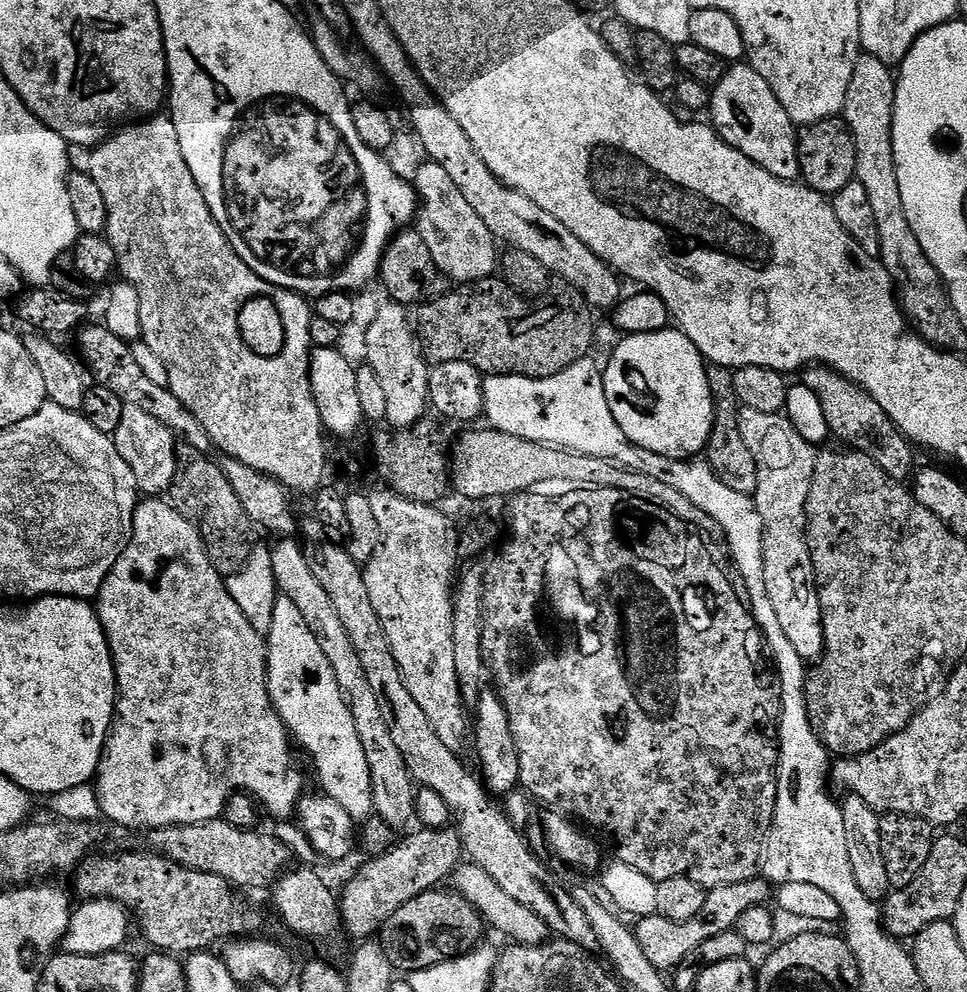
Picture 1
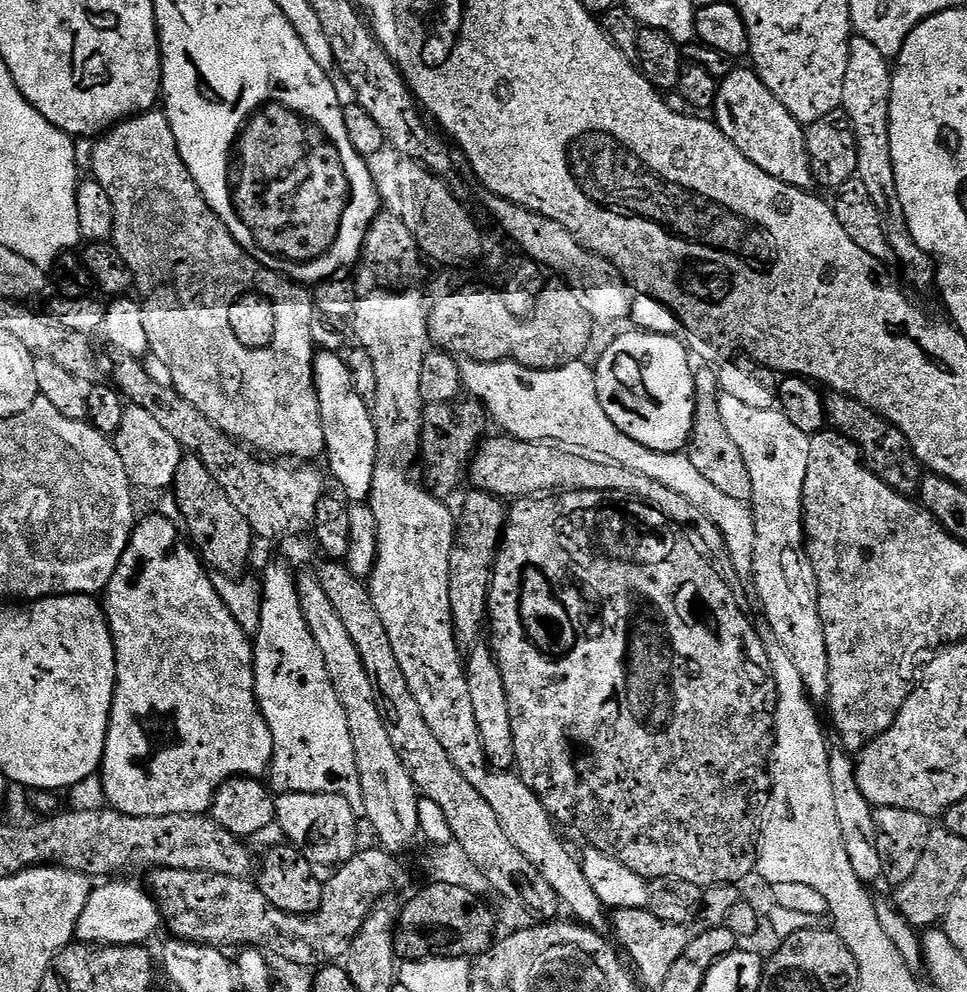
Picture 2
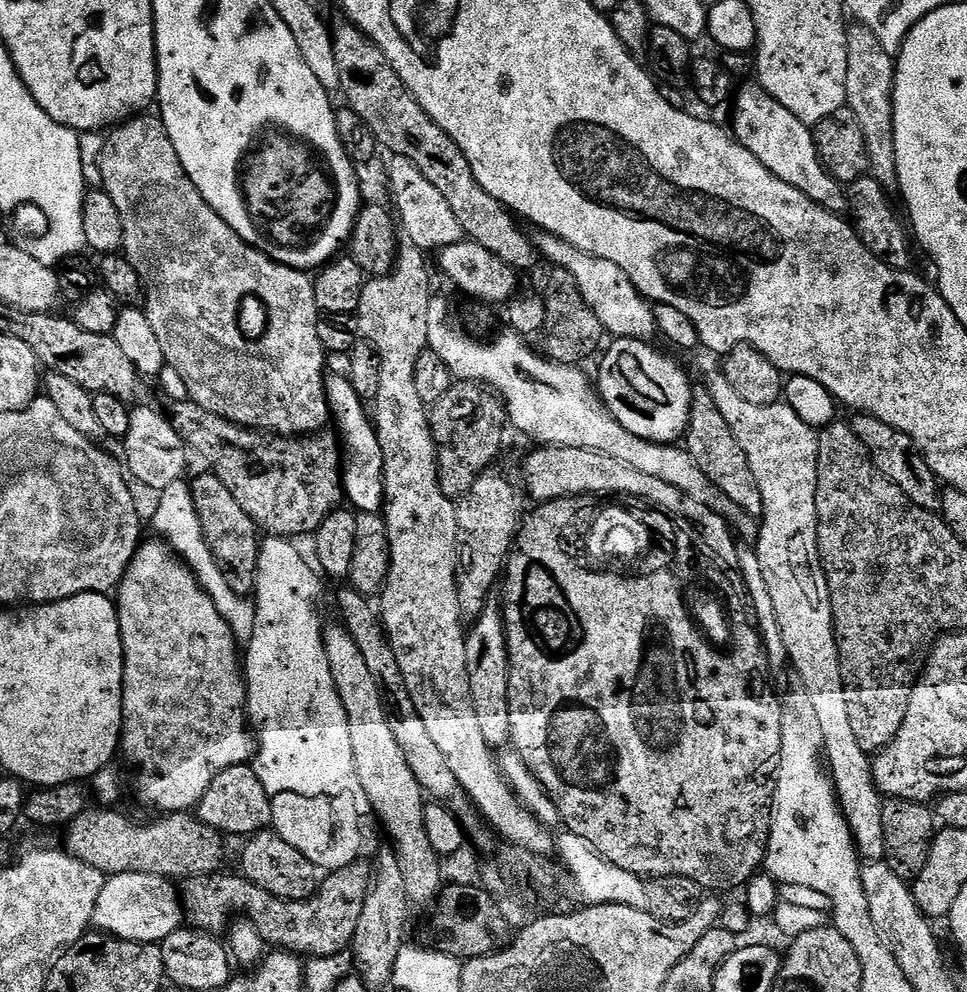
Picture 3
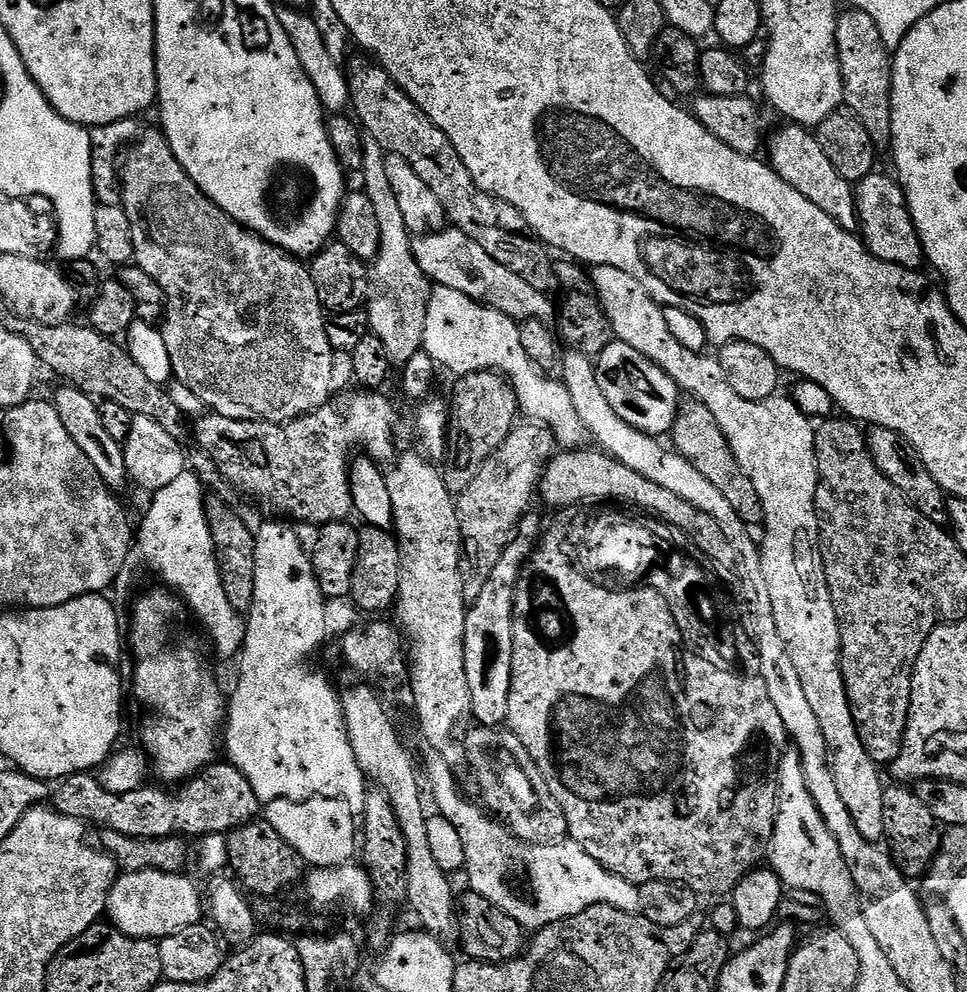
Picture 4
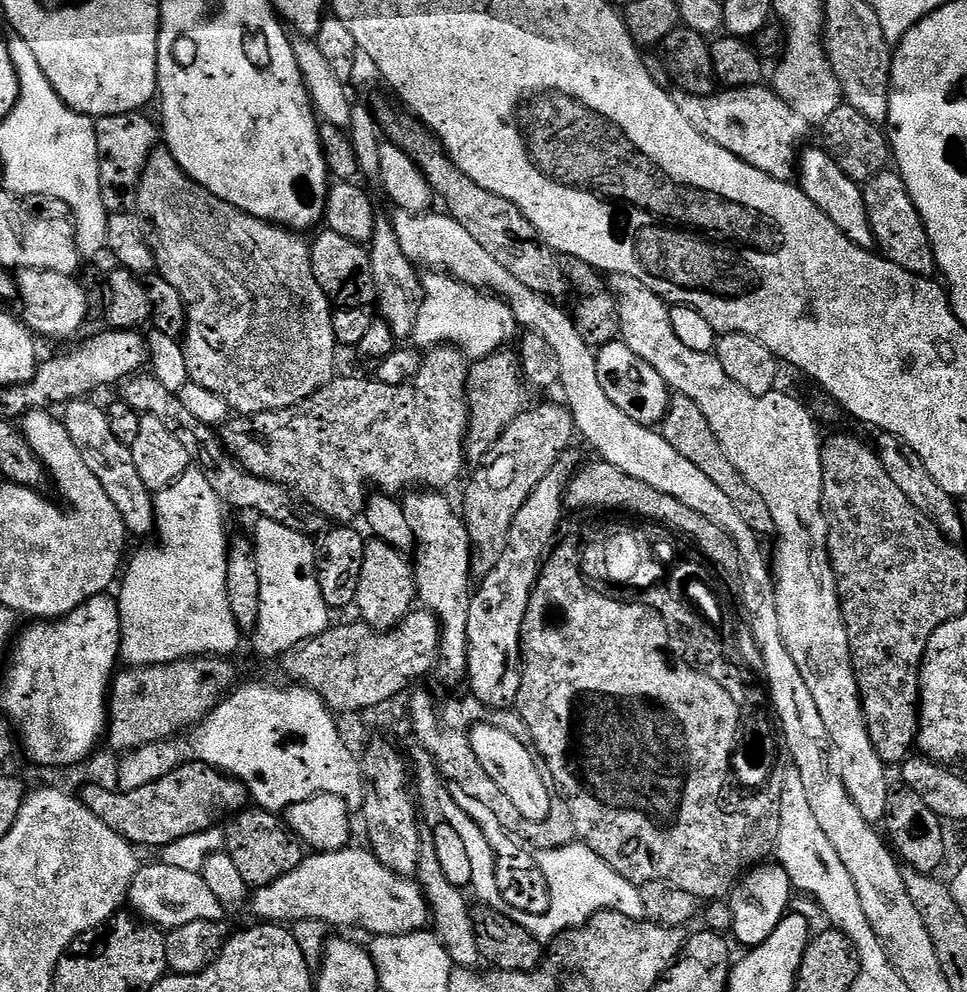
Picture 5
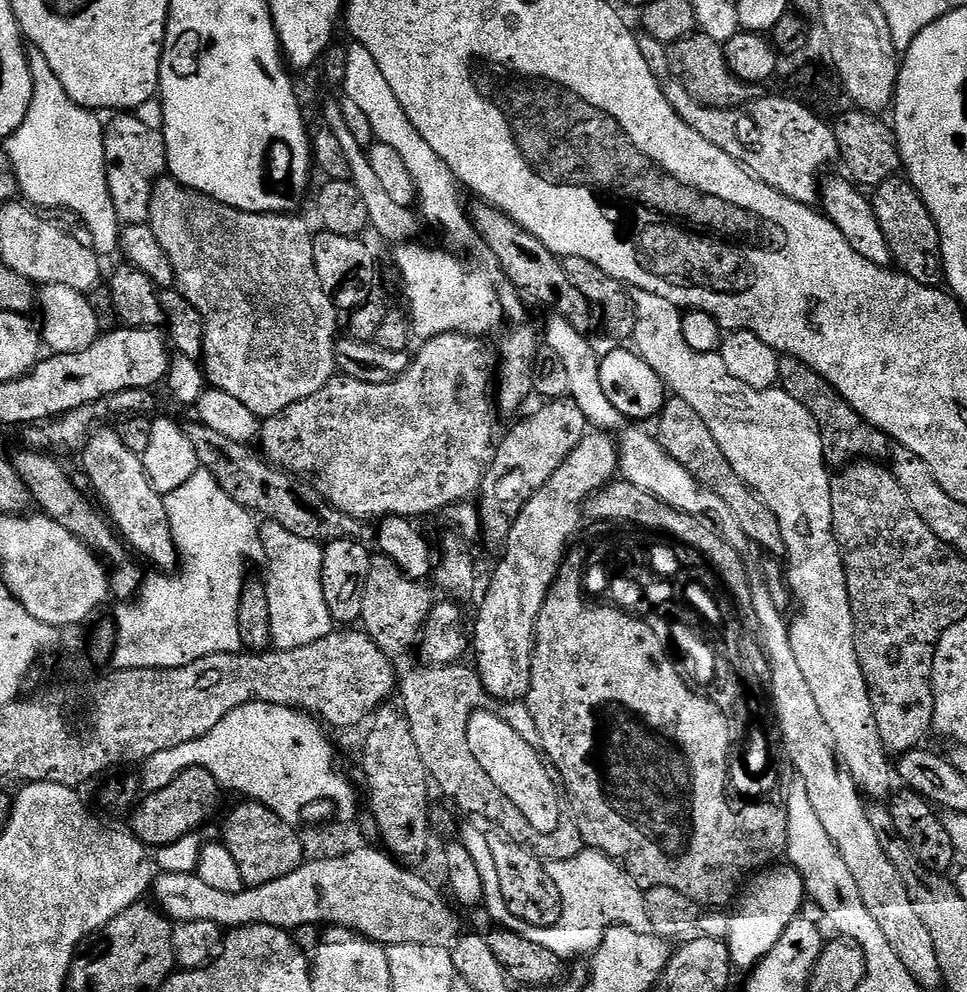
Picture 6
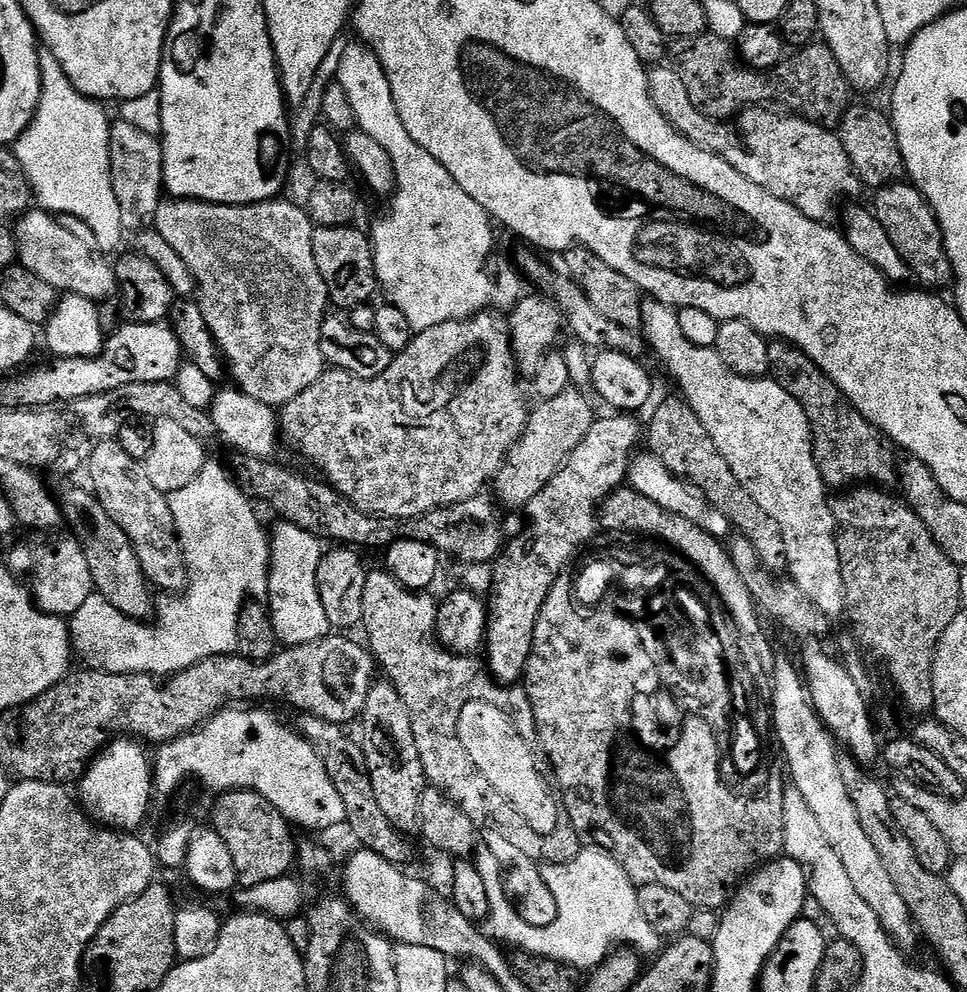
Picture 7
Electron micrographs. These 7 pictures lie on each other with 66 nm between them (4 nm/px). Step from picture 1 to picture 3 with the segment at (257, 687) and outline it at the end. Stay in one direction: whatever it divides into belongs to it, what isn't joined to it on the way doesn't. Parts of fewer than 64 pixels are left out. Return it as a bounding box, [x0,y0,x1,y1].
[118,538,258,814]

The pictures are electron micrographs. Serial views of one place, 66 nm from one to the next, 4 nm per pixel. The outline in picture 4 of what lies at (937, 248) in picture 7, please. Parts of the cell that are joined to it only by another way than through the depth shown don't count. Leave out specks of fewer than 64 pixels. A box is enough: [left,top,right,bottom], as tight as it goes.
[855,170,926,270]

